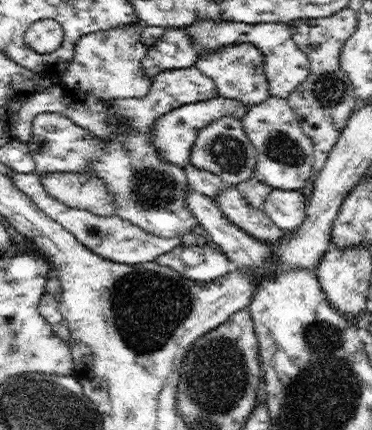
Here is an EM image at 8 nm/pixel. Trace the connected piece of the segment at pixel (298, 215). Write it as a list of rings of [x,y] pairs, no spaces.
[[[272,189],[262,209],[276,226],[294,231],[306,219],[307,196],[300,189]]]

